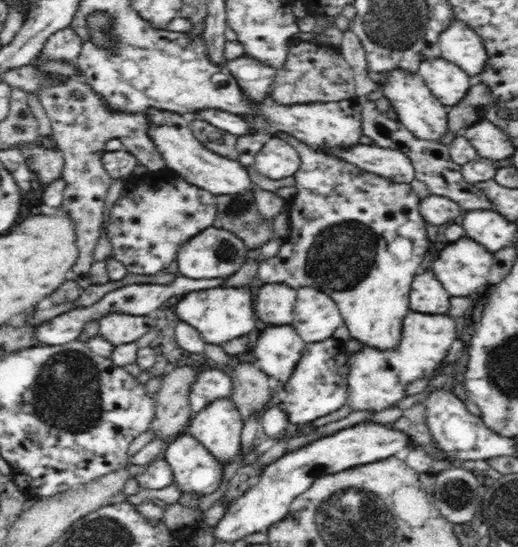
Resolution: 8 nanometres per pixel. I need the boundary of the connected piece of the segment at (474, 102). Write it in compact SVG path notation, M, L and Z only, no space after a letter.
M486 84L470 87L460 103L447 106L447 129L458 131L479 123L492 104L494 104L492 92Z

